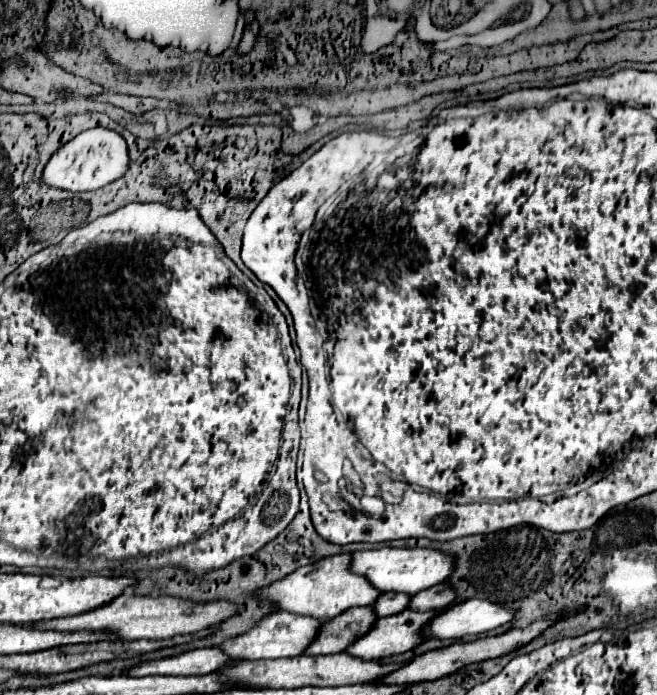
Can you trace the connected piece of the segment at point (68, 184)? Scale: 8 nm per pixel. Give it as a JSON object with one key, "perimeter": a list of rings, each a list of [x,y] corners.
{"perimeter":[[[104,126],[90,128],[76,138],[68,140],[62,144],[46,162],[42,180],[50,188],[58,190],[68,190],[68,192],[92,192],[98,188],[108,186],[110,182],[122,178],[130,166],[130,156],[128,156],[128,146],[126,140]]]}

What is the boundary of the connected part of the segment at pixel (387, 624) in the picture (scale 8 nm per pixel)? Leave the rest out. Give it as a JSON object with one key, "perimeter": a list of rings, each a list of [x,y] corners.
{"perimeter":[[[404,610],[400,614],[378,618],[370,626],[370,630],[364,636],[356,638],[344,652],[354,658],[360,658],[364,662],[402,654],[402,652],[414,648],[416,644],[420,644],[418,630],[422,630],[422,626],[432,616],[434,616],[434,612],[422,614],[422,612]]]}

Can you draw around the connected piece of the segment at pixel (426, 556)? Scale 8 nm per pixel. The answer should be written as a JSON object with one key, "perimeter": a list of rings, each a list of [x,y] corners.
{"perimeter":[[[378,548],[378,550],[364,550],[354,552],[350,560],[350,570],[360,574],[372,582],[382,592],[402,592],[402,594],[416,594],[426,590],[434,584],[444,582],[452,572],[454,558],[442,554],[438,550],[428,548]]]}

